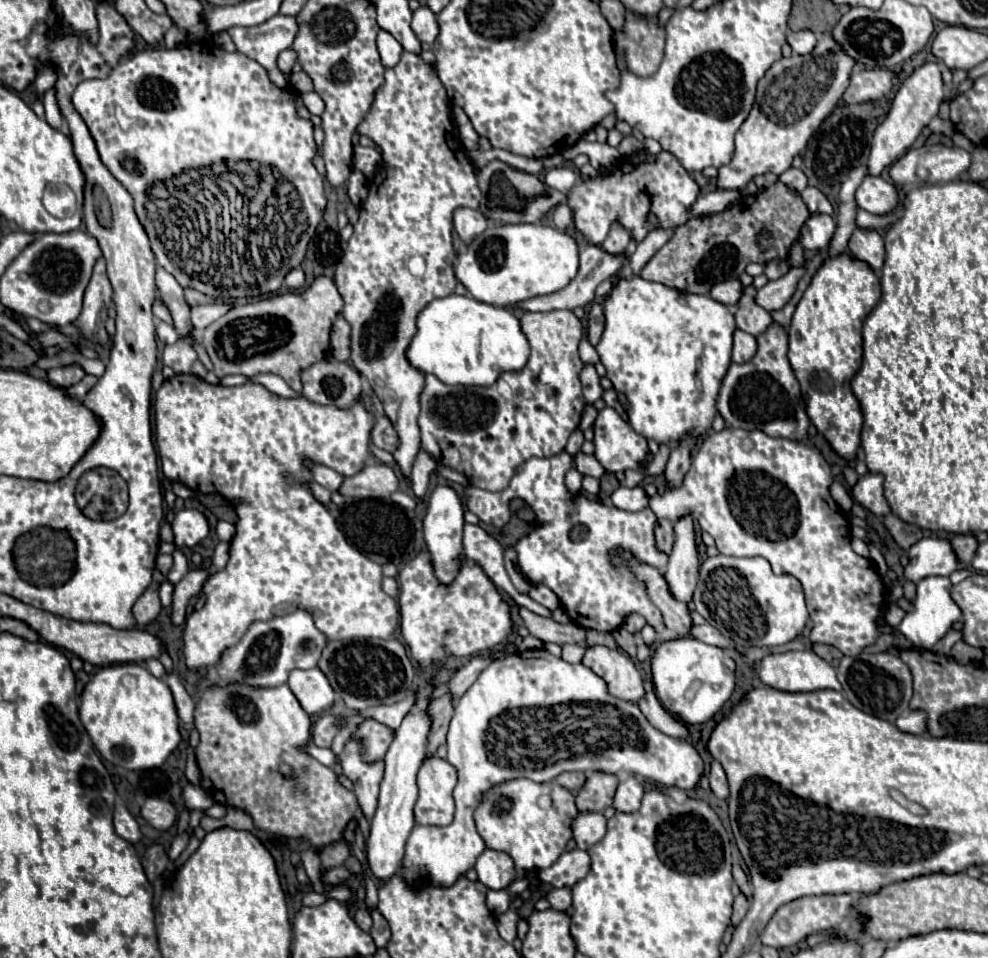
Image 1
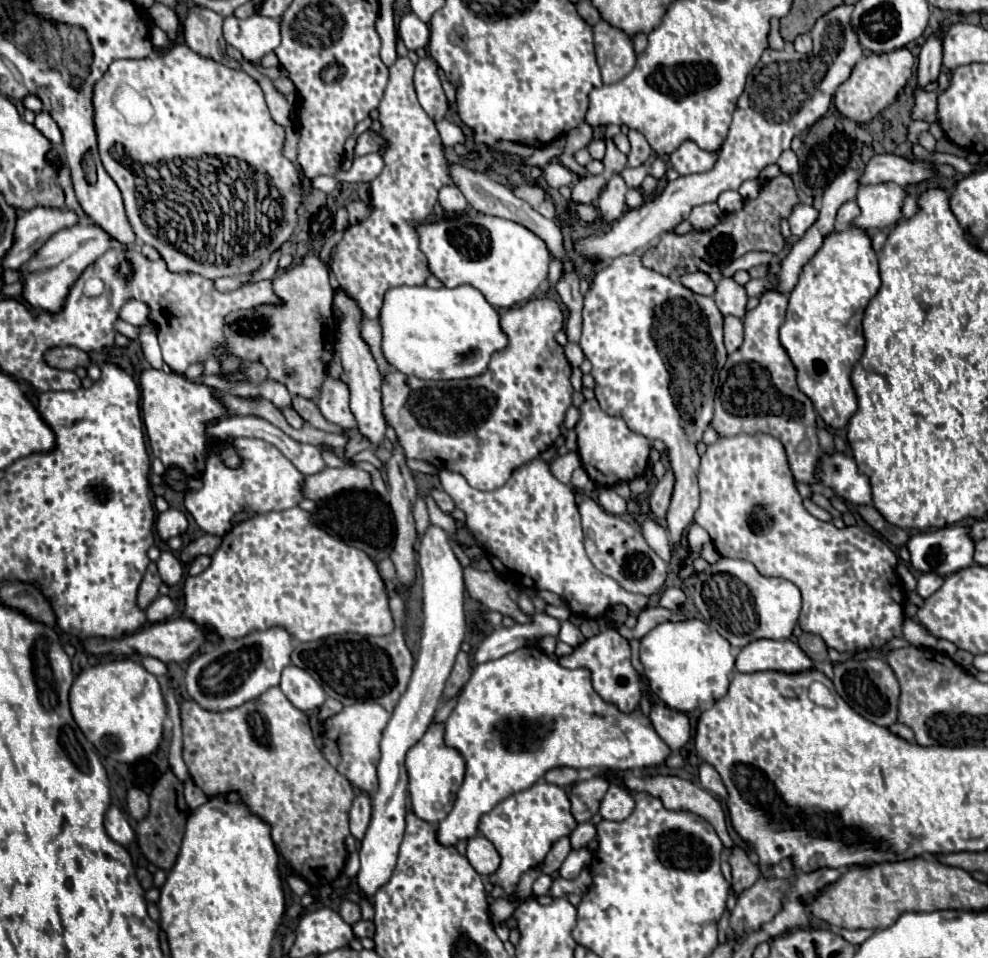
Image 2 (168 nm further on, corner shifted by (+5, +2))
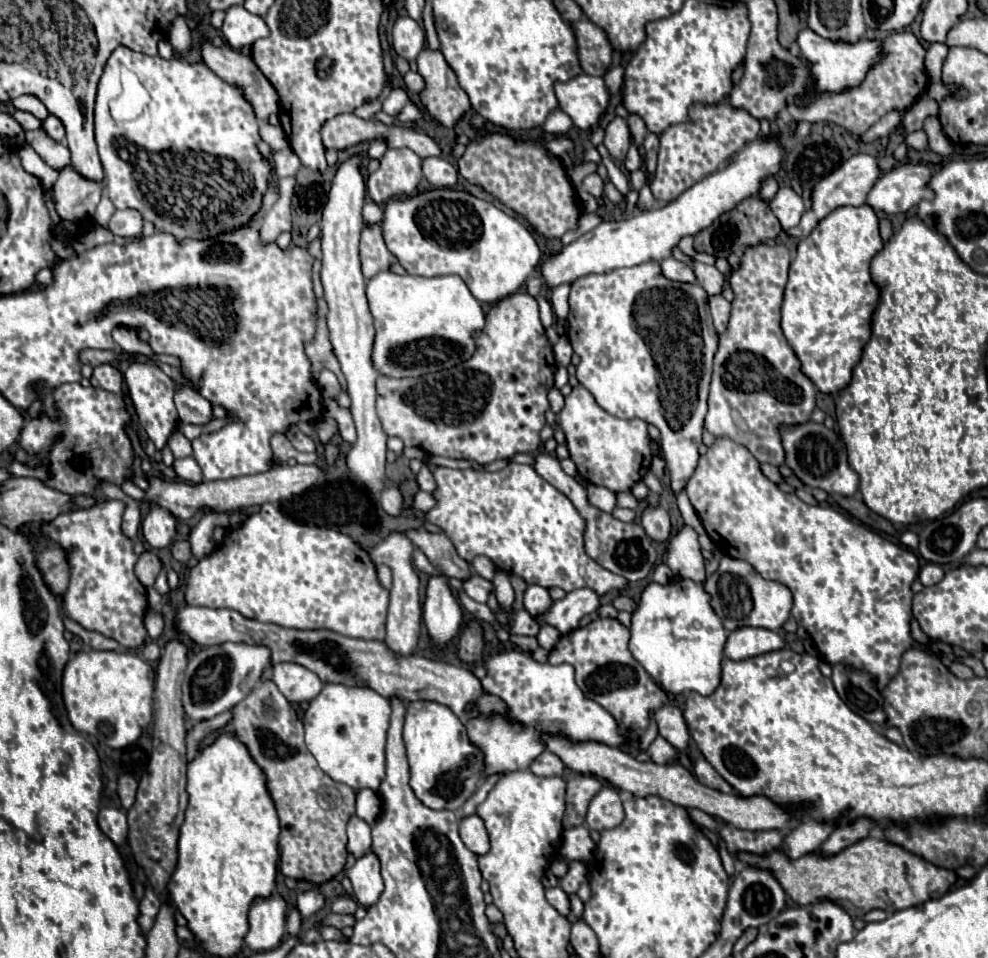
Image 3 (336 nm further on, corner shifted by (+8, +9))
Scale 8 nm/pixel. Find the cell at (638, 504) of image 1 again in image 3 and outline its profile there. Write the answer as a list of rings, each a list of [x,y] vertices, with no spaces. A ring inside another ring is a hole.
[[[587,484],[587,500],[591,506],[595,506],[603,512],[611,512],[615,508],[615,494],[603,486]]]

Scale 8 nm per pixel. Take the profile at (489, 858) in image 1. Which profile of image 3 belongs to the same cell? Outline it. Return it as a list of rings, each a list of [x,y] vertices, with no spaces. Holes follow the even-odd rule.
[[[477,814],[461,818],[459,834],[461,834],[461,840],[465,842],[465,846],[471,852],[475,852],[477,856],[489,852],[489,836],[487,836],[483,820]]]

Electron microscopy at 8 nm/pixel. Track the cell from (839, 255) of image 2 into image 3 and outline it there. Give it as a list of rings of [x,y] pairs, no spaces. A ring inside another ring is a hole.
[[[869,204],[857,208],[841,206],[833,210],[807,238],[799,240],[797,256],[789,268],[789,282],[781,308],[781,328],[803,364],[803,372],[821,392],[835,394],[851,382],[853,366],[861,360],[863,346],[871,338],[871,316],[879,304],[879,286],[871,280],[869,264],[881,250],[883,240],[879,236],[879,218]]]

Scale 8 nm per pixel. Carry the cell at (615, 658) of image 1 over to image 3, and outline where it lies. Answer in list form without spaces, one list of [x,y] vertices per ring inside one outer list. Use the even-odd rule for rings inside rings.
[[[597,618],[591,624],[577,628],[575,632],[563,634],[555,648],[549,652],[549,664],[571,664],[575,668],[575,682],[581,688],[581,692],[589,698],[601,704],[619,724],[621,730],[645,730],[649,726],[649,714],[651,710],[657,710],[669,702],[669,694],[647,676],[645,668],[631,656],[627,650],[629,644],[629,630],[615,618]]]

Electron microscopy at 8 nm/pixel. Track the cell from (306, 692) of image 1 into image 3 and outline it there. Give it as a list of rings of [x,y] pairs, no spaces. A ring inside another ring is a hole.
[[[293,662],[275,664],[271,680],[277,684],[281,694],[295,704],[313,700],[323,688],[323,682],[311,670]]]

